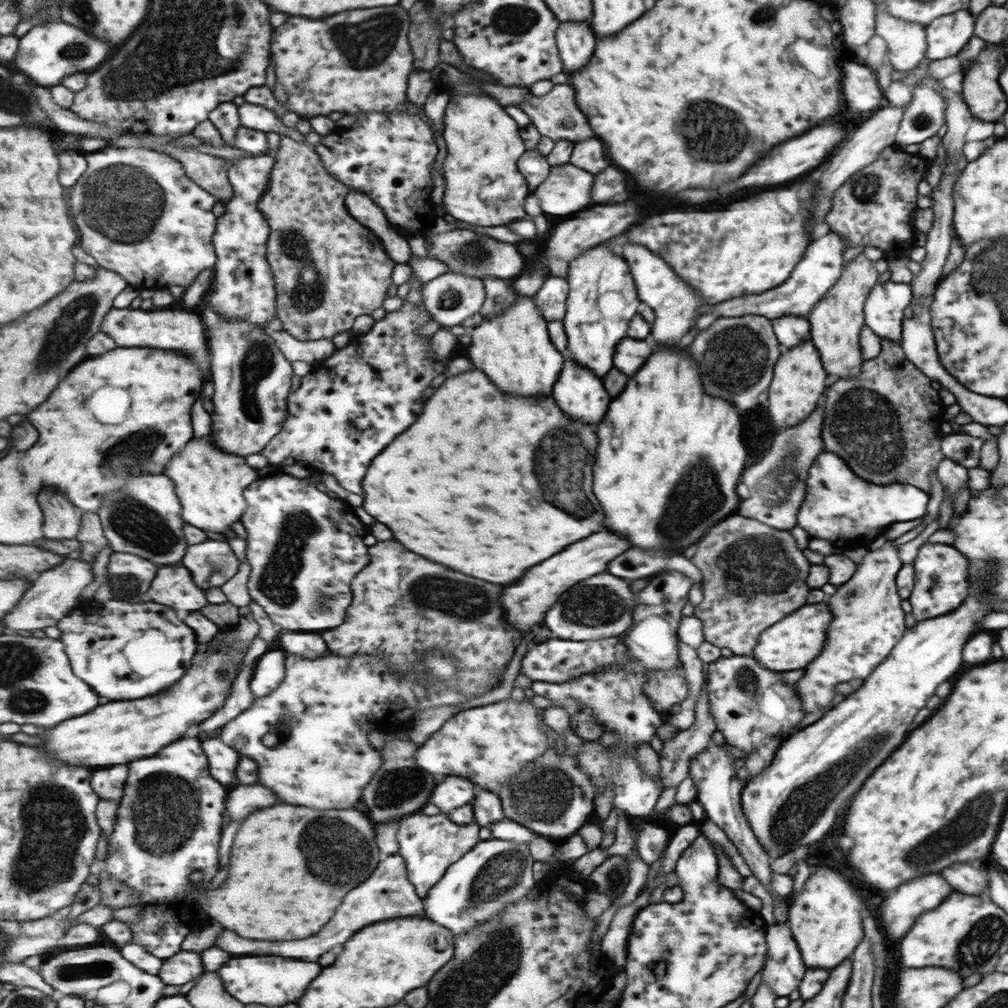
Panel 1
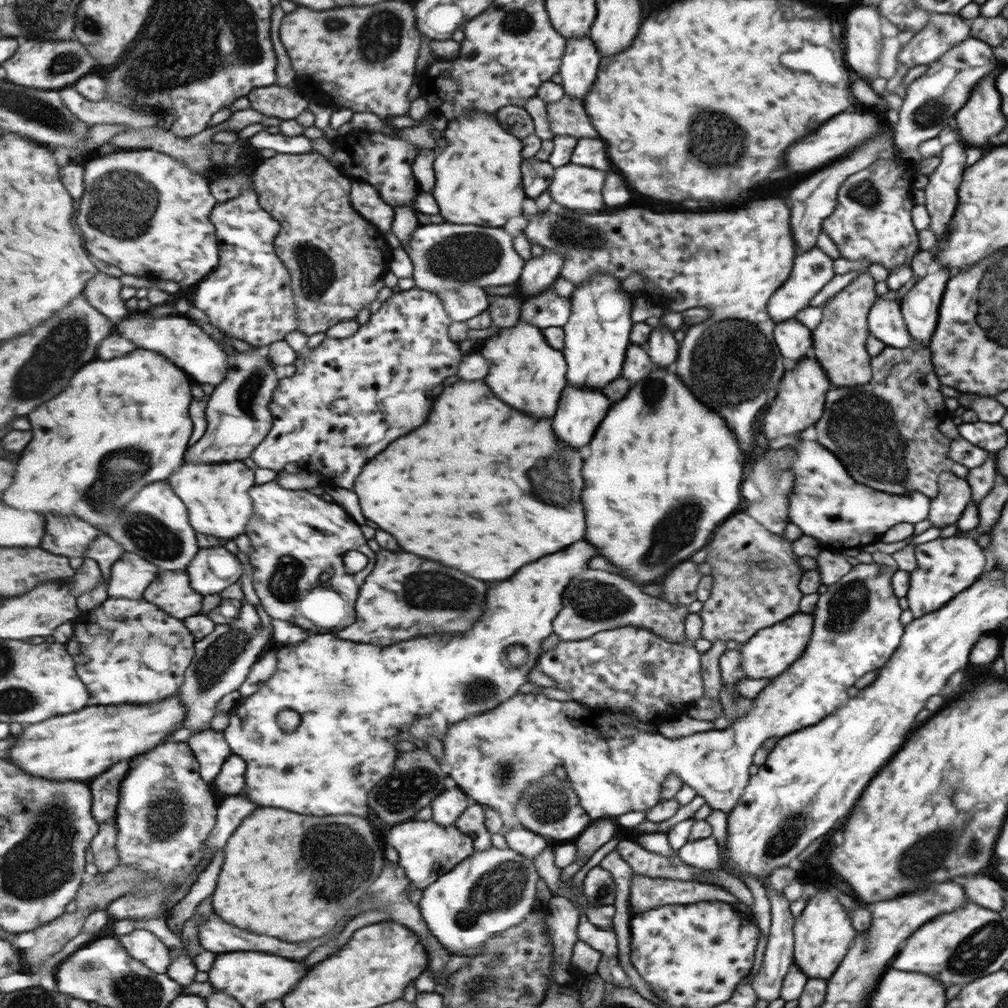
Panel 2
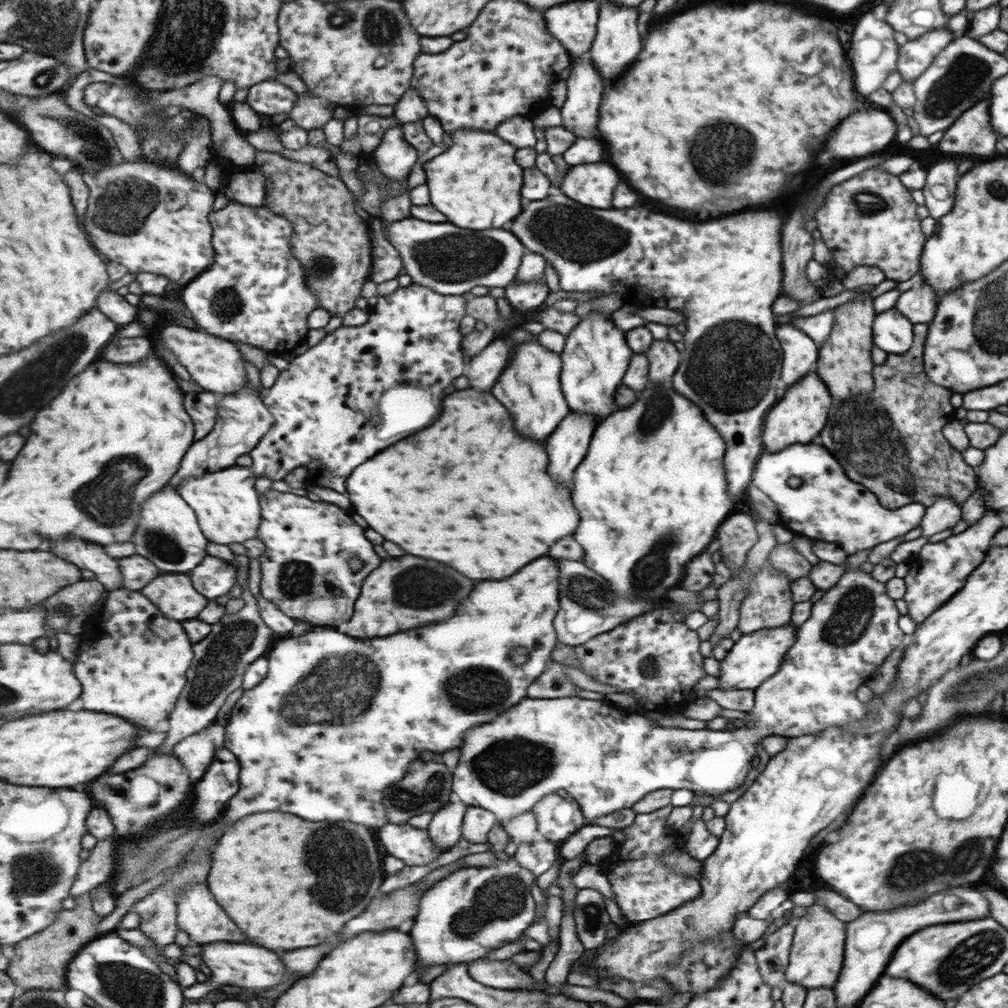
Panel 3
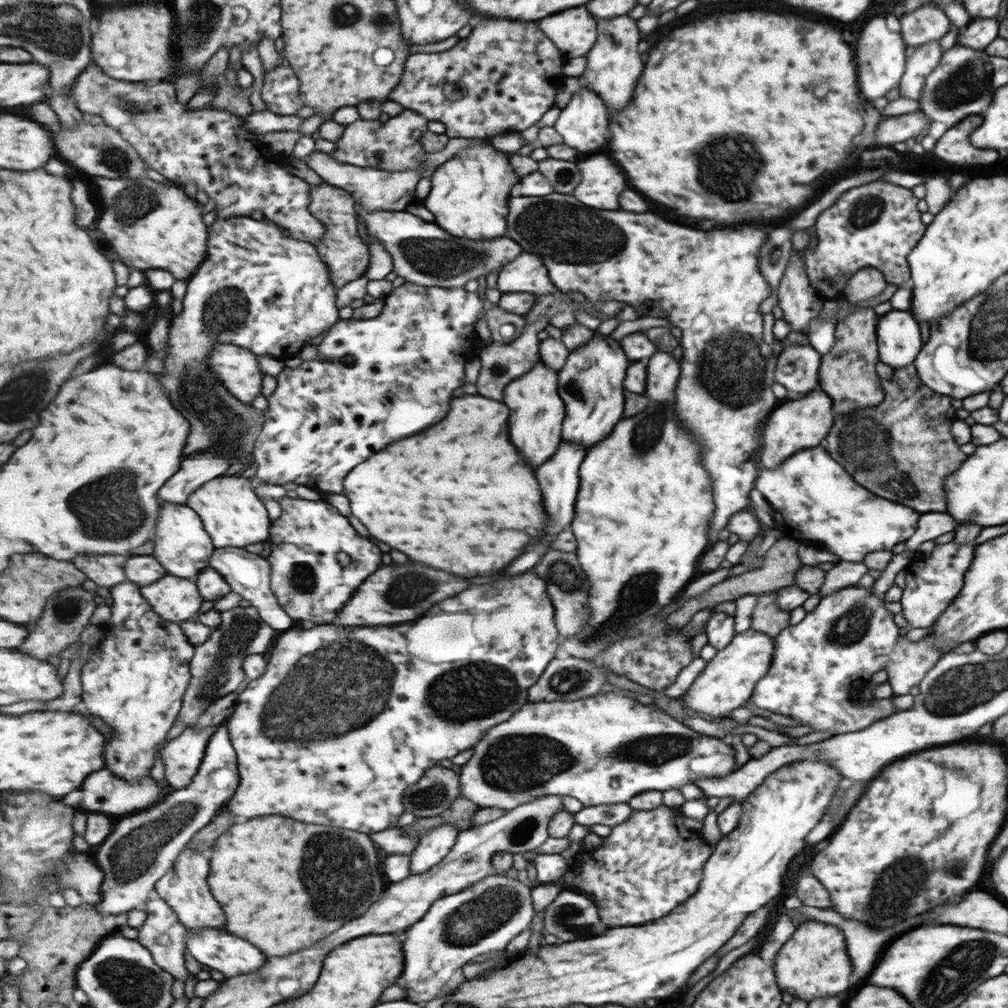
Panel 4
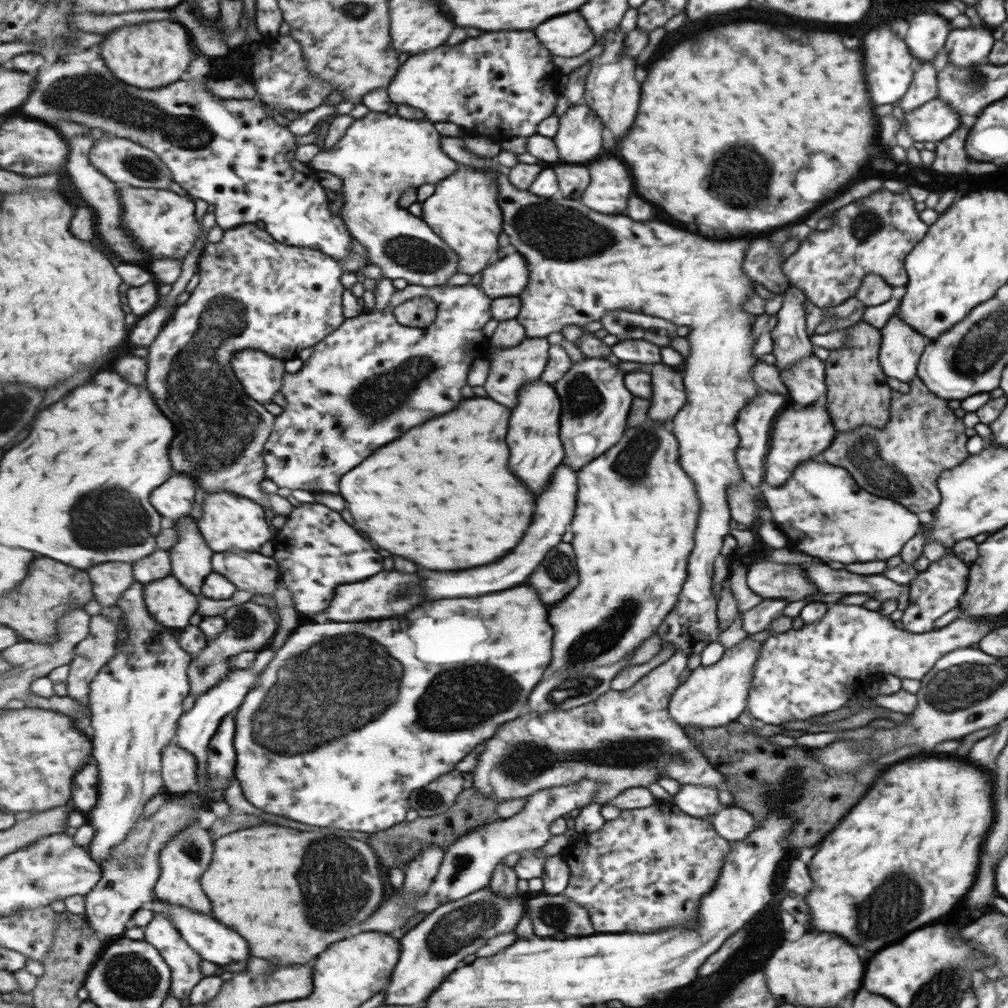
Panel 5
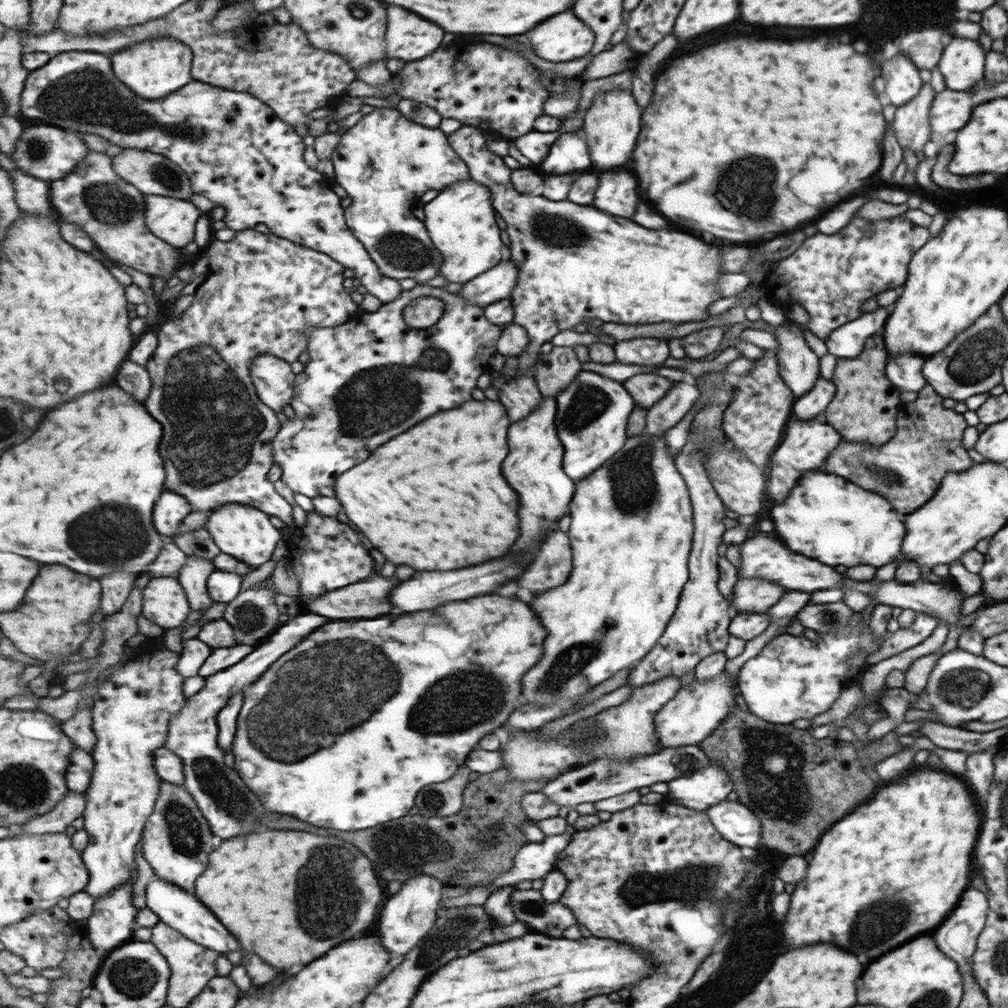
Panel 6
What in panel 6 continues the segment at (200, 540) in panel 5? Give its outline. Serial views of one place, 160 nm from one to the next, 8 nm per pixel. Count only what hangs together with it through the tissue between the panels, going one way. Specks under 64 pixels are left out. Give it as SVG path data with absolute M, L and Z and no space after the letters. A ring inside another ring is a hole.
M199 556L187 557L185 568L181 569L183 588L189 596L191 608L195 611L205 611L213 606L214 600L207 592L207 580L217 570L213 562Z

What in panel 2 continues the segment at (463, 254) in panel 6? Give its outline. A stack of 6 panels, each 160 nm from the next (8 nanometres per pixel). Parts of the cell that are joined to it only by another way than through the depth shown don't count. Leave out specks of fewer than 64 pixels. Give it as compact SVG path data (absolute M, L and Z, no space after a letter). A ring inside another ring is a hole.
M473 111L463 117L454 118L448 122L442 136L442 151L434 162L437 180L433 194L441 206L440 214L445 221L452 224L502 228L511 218L523 214L525 198L529 198L526 188L523 188L524 180L521 174L522 162L525 159L524 144L501 124L496 114Z

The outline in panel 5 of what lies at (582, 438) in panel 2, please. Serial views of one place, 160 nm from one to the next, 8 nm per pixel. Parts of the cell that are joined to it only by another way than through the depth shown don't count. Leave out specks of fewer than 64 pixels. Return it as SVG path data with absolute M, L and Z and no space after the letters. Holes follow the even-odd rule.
M564 460L561 467L554 472L554 479L551 479L549 488L539 496L539 514L535 516L535 524L531 524L531 532L527 532L523 544L519 544L519 548L511 552L511 558L507 556L507 560L501 560L499 564L491 564L491 568L471 568L471 572L431 572L431 570L423 572L421 576L427 580L427 588L431 588L431 592L427 592L431 600L489 594L489 592L509 590L525 582L545 560L547 552L551 552L563 540L563 534L574 522L578 506L578 491L578 472Z

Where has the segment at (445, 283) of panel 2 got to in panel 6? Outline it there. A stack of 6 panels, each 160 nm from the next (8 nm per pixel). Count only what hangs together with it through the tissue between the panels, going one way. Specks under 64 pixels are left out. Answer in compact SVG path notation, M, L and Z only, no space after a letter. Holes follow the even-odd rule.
M382 107L366 114L355 126L352 126L342 134L341 142L339 142L339 146L336 146L336 149L334 150L332 162L335 170L334 181L339 183L348 192L348 196L352 199L351 204L346 208L347 225L349 225L351 232L355 234L355 237L359 238L359 241L362 242L365 249L370 252L373 260L375 260L379 265L381 273L385 274L385 276L389 278L396 279L397 281L411 278L420 285L425 285L429 280L433 280L435 276L439 276L437 270L441 271L442 269L442 252L439 252L439 249L435 248L435 244L433 244L433 240L431 240L430 233L427 230L427 224L424 224L425 221L419 220L419 216L415 216L415 205L421 204L423 195L431 189L442 191L449 187L450 184L472 179L468 164L462 159L462 156L459 156L458 152L455 152L455 149L450 144L449 135L441 128L421 126L421 124L409 120L409 118L396 108Z

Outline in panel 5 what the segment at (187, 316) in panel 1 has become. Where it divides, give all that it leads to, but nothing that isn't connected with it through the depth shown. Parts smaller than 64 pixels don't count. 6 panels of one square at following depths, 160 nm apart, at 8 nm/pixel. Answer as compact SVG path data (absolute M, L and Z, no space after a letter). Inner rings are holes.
M253 349L243 350L230 360L230 365L236 377L243 383L245 392L261 404L273 402L273 396L283 388L284 376L287 374L285 364L275 356Z

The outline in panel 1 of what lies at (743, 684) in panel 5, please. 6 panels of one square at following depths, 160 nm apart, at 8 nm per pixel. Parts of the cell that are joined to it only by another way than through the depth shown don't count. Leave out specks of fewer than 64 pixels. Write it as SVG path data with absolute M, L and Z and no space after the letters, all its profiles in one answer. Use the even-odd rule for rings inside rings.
M825 600L806 604L760 632L751 657L762 667L777 673L807 667L818 658L826 639L826 629L831 622L832 614Z

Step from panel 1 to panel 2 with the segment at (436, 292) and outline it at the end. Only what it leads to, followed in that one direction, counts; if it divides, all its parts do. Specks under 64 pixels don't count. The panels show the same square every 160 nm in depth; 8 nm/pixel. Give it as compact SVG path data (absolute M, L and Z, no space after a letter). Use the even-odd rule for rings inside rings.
M465 284L458 289L447 289L436 293L442 298L447 314L455 322L467 322L483 314L490 306L485 287Z

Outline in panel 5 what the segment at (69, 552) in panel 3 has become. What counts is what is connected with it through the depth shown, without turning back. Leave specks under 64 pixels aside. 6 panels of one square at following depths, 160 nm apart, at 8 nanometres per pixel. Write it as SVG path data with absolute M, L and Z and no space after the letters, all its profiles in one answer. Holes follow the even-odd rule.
M106 562L91 566L86 570L90 573L94 584L94 596L103 607L118 606L119 599L124 592L136 581L134 577L134 565L126 562Z

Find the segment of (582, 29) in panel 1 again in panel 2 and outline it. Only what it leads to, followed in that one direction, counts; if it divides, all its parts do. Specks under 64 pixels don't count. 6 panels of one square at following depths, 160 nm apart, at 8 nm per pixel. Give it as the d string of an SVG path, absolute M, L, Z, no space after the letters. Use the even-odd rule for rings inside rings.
M585 35L568 38L560 70L566 94L582 102L589 86L593 84L597 66L599 54L589 38L585 38Z

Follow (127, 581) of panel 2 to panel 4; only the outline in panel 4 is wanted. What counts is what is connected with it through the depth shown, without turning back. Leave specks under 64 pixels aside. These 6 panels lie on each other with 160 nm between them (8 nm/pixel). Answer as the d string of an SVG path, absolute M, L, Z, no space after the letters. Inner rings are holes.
M133 555L126 562L129 581L146 587L168 575L168 570L153 555Z

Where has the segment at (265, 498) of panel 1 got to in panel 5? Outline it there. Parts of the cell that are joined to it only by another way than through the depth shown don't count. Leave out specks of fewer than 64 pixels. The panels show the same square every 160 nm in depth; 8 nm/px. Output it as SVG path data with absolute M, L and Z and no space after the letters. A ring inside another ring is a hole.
M295 503L285 526L273 539L274 559L280 566L280 582L290 591L295 610L313 616L329 608L341 584L361 582L383 572L383 556L369 540L349 526L339 512L324 504Z

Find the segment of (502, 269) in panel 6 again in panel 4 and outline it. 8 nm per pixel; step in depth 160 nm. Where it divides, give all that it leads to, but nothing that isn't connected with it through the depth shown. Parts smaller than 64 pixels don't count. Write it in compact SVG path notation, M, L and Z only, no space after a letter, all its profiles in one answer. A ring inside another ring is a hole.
M524 251L502 268L497 288L501 293L528 292L538 296L560 294L560 290L551 282L547 269L540 256Z

